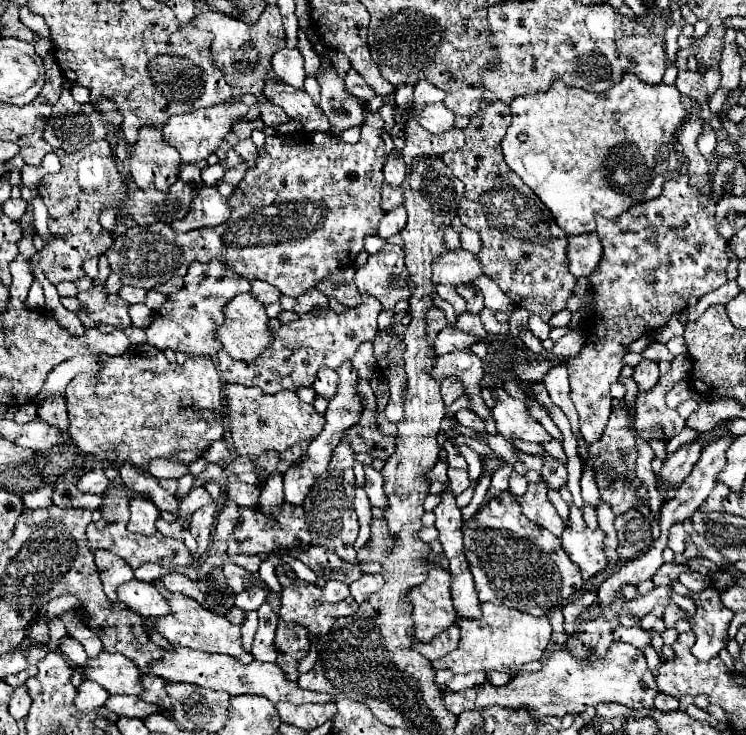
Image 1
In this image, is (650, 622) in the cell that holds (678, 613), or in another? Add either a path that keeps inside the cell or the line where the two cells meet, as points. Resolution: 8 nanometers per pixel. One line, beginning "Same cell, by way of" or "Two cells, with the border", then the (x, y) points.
Two cells, with the border (666, 606), (663, 617), (666, 628)

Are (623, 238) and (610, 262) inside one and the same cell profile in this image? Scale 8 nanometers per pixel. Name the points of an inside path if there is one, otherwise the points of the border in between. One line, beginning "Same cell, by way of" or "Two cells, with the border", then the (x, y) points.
Same cell, by way of (621, 249)

